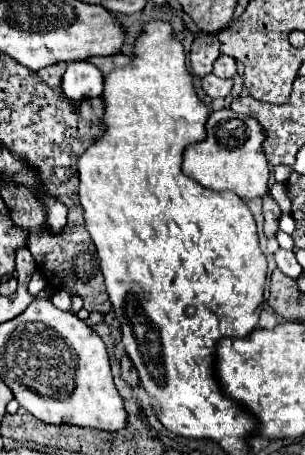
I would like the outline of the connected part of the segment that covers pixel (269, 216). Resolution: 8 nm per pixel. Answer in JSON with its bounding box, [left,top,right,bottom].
[262,195,282,237]

